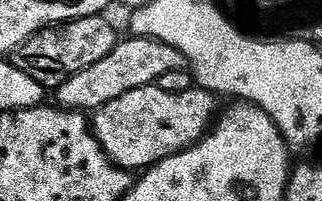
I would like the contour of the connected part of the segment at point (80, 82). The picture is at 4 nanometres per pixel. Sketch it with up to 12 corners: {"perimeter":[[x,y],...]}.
{"perimeter":[[126,38],[58,85],[57,103],[90,112],[118,92],[185,69],[173,43]]}

